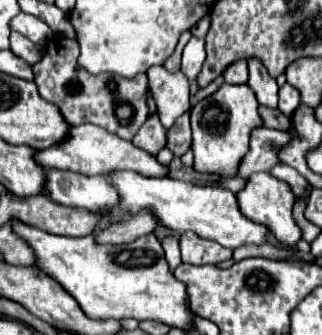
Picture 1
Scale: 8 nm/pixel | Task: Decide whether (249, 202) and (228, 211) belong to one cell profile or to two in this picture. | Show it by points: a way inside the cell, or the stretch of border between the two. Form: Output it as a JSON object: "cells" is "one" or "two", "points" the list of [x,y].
{"cells":"two","points":[[236,194],[242,215],[245,215],[250,221],[265,225],[271,235]]}

